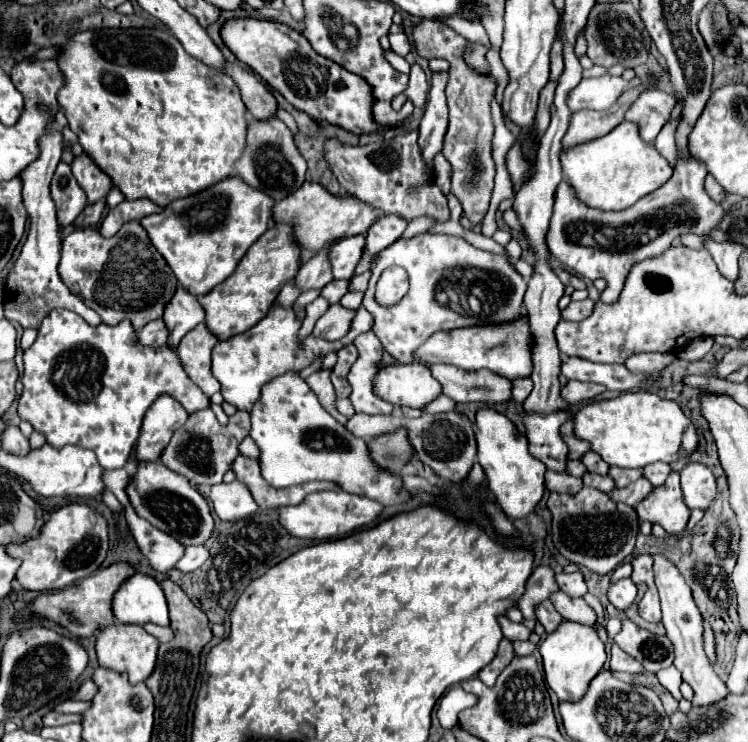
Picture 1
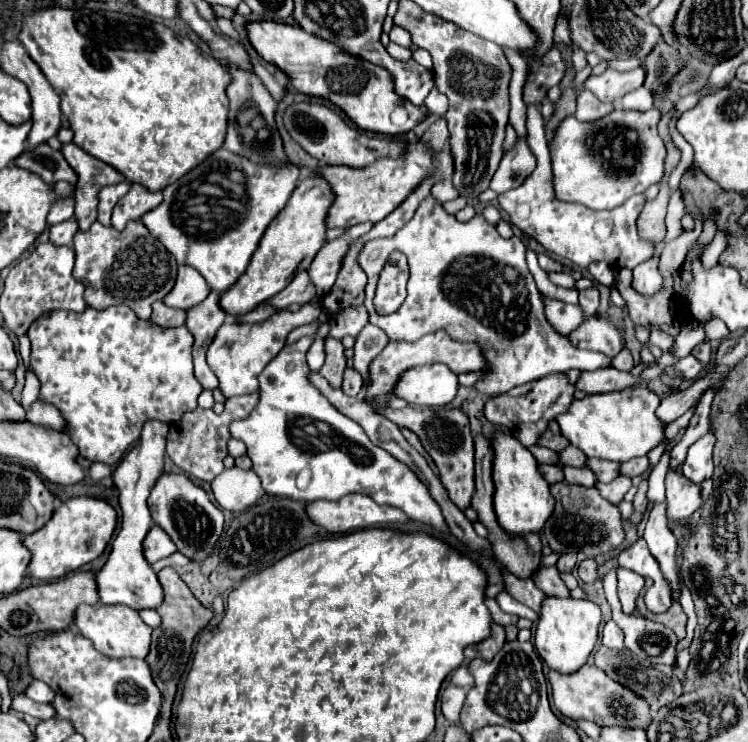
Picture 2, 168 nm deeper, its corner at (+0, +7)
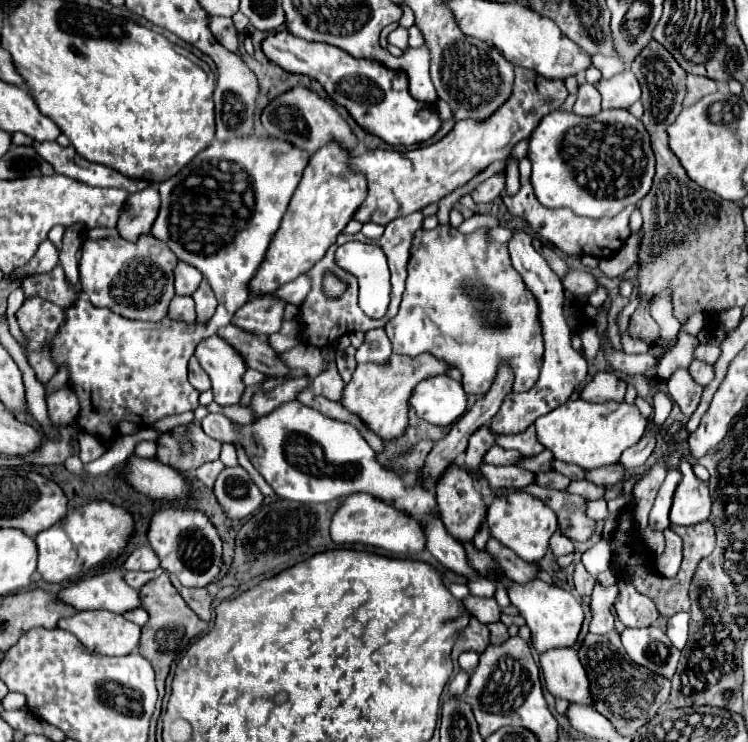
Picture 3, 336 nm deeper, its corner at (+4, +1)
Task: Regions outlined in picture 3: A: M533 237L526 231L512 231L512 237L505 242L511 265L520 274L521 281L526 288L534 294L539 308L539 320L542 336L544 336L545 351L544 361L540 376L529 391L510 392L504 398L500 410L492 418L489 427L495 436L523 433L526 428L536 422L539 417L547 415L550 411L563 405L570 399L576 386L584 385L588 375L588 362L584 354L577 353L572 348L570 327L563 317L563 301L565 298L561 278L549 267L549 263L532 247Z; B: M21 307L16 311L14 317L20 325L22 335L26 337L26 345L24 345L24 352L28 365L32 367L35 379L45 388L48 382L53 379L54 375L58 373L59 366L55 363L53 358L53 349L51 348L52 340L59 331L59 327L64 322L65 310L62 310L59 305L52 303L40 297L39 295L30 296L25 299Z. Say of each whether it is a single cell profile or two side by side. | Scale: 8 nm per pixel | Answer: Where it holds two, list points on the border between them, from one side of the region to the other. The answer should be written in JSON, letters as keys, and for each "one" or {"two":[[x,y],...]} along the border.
{"A":"one","B":"one"}

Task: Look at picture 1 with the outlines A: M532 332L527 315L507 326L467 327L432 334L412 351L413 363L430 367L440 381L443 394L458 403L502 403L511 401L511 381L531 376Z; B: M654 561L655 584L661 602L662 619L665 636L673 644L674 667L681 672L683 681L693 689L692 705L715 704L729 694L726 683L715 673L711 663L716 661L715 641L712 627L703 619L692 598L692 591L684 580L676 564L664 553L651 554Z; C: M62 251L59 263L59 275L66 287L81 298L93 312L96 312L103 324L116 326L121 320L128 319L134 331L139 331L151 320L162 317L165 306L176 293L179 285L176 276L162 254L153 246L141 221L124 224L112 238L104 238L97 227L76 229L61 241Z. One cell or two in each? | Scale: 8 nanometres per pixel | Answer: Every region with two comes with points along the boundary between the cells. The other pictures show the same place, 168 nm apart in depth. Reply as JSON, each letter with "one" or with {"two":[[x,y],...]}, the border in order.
{"A":{"two":[[428,366],[445,363],[465,371],[484,369],[510,381]]},"B":{"two":[[704,620],[702,622],[704,651],[711,662]]},"C":"one"}

